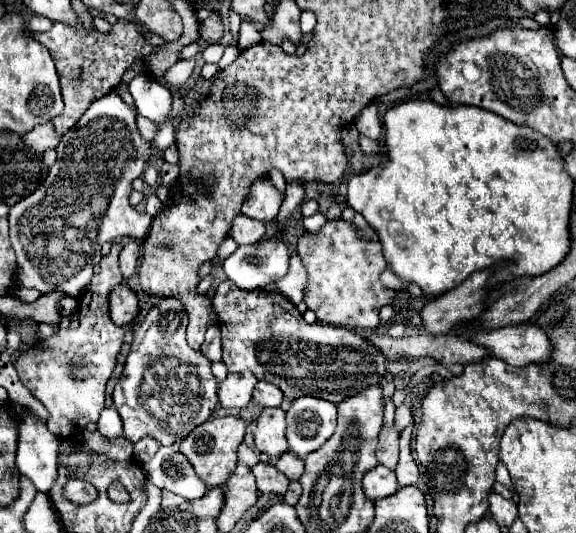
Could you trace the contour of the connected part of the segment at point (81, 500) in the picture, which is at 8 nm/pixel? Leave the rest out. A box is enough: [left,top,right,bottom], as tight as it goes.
[64,480,96,504]

